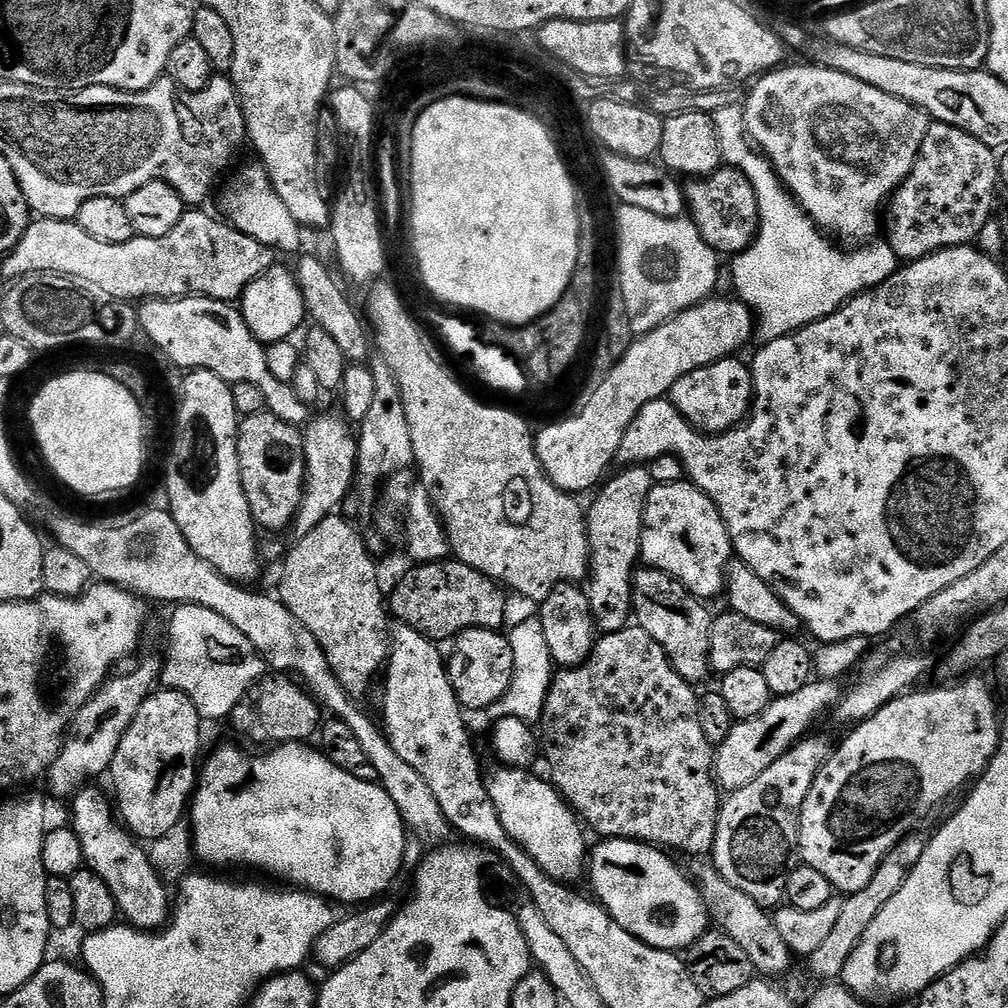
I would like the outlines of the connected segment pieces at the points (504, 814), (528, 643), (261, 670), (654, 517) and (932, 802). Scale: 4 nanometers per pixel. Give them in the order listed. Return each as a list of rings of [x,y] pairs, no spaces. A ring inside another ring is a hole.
[[[496,766],[496,769],[491,773],[490,771],[486,776],[486,783],[488,785],[488,793],[490,798],[494,802],[494,810],[498,810],[498,818],[502,822],[502,826],[506,826],[506,834],[519,846],[519,848],[526,854],[530,854],[530,858],[534,858],[534,862],[538,862],[538,866],[551,880],[558,880],[562,884],[569,886],[575,885],[576,879],[583,877],[586,872],[586,857],[589,855],[589,845],[584,845],[584,832],[585,829],[582,827],[581,821],[578,819],[577,813],[573,812],[571,804],[556,791],[555,787],[547,779],[544,780],[540,776],[535,776],[534,773],[528,772],[532,770],[525,770],[520,766]]]
[[[539,618],[520,620],[513,626],[512,632],[507,633],[507,638],[510,650],[514,650],[514,678],[510,682],[510,690],[506,690],[503,698],[486,709],[486,716],[489,716],[489,721],[492,722],[507,716],[517,716],[519,720],[529,722],[539,721],[544,715],[544,703],[554,675],[550,646],[546,646],[546,634],[542,630],[542,622]]]
[[[182,604],[171,609],[172,621],[168,624],[168,657],[165,655],[160,670],[160,684],[165,689],[181,692],[194,702],[194,710],[205,721],[227,721],[232,715],[234,706],[246,695],[252,685],[265,675],[266,665],[260,659],[260,655],[254,650],[254,646],[222,614],[214,614],[214,610],[206,610],[200,604]]]
[[[687,479],[652,487],[644,507],[640,559],[647,567],[670,574],[699,600],[712,602],[726,588],[728,565],[734,559],[732,539],[718,506]]]
[[[969,674],[959,682],[948,682],[945,688],[928,688],[925,692],[912,690],[907,694],[898,696],[886,706],[879,708],[868,720],[861,720],[851,729],[852,732],[844,741],[835,745],[832,757],[820,767],[820,773],[814,778],[810,786],[810,794],[806,794],[804,805],[800,811],[800,858],[814,870],[826,874],[830,878],[833,889],[840,894],[851,894],[862,890],[862,886],[868,885],[870,878],[874,878],[874,870],[878,870],[880,863],[898,846],[905,836],[909,835],[928,815],[932,808],[936,808],[947,796],[952,796],[963,784],[971,785],[973,781],[984,775],[988,763],[996,757],[996,751],[1000,749],[1000,712],[996,709],[996,696],[988,689],[986,681],[980,674]]]

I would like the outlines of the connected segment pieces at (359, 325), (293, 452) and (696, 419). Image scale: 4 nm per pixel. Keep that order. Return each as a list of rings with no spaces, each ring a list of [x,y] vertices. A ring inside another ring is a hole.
[[[301,255],[299,257],[301,260],[294,264],[294,271],[298,286],[302,290],[302,302],[307,319],[312,320],[311,323],[315,327],[326,330],[326,334],[330,334],[334,342],[338,342],[338,347],[342,349],[342,354],[349,362],[365,363],[369,359],[368,348],[370,352],[370,334],[366,329],[365,319],[361,313],[360,316],[356,313],[351,298],[344,293],[343,286],[336,281],[337,273],[335,271],[332,273],[318,257],[303,256]]]
[[[267,410],[245,416],[240,421],[240,430],[236,434],[238,442],[238,466],[242,478],[242,490],[246,494],[246,502],[250,502],[250,514],[261,529],[268,532],[280,532],[289,527],[296,519],[296,512],[304,497],[304,433],[295,424],[282,422],[273,412]]]
[[[729,358],[710,366],[702,366],[698,370],[690,370],[690,374],[682,374],[682,378],[674,382],[670,399],[693,428],[709,434],[719,434],[745,423],[752,410],[753,395],[751,367],[745,361],[743,364],[740,358]]]

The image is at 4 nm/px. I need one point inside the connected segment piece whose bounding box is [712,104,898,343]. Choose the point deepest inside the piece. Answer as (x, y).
(791, 276)

